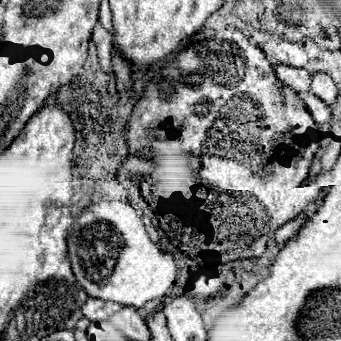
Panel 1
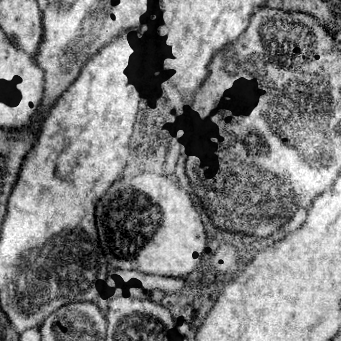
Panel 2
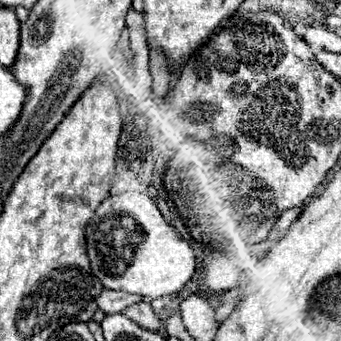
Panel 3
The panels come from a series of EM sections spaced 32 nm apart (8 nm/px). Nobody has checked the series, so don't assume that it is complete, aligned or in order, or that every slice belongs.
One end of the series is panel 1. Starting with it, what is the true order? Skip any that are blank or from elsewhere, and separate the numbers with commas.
1, 3, 2

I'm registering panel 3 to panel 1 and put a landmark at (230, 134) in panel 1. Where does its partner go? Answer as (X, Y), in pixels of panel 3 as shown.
(262, 117)

